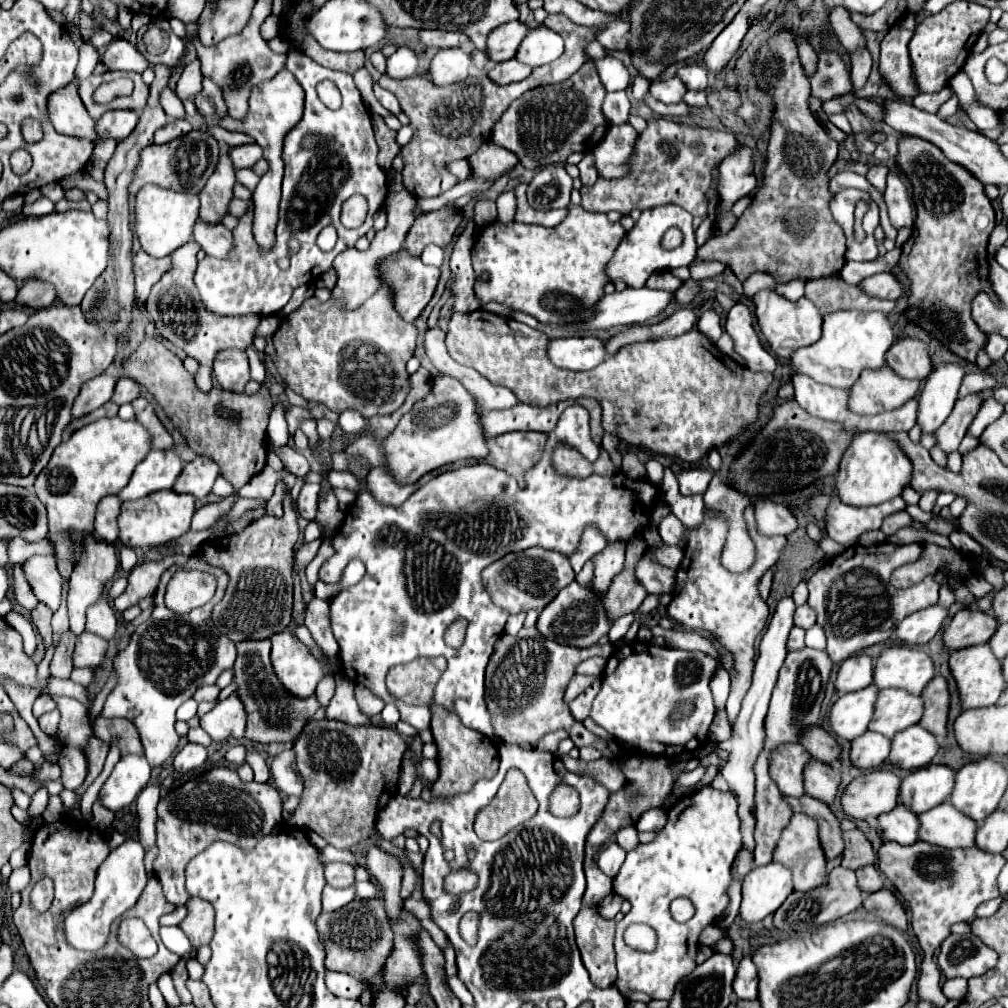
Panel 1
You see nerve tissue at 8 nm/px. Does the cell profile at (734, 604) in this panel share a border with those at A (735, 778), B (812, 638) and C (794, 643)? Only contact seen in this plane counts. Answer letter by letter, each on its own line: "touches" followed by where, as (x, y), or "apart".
A: touches (745, 693)
B: apart
C: apart

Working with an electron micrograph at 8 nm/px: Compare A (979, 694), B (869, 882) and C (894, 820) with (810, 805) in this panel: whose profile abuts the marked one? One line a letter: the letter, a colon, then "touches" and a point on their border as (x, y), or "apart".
A: apart
B: apart
C: apart

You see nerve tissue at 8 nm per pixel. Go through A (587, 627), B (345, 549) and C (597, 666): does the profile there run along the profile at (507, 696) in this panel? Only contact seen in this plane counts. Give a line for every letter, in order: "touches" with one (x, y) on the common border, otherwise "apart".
A: touches (562, 643)
B: touches (484, 688)
C: touches (589, 657)

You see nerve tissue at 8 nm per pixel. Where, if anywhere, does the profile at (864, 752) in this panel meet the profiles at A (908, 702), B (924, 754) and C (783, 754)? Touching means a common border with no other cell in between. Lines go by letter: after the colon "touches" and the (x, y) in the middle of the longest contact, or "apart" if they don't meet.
A: touches (880, 733)
B: touches (889, 751)
C: apart

